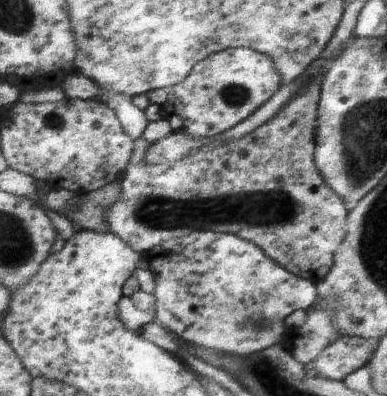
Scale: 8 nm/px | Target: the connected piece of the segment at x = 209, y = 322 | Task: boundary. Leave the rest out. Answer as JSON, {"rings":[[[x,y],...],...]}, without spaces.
{"rings":[[[192,231],[186,239],[166,241],[164,247],[153,254],[150,270],[155,277],[155,314],[157,321],[187,344],[246,357],[263,349],[281,344],[286,326],[284,319],[298,308],[306,311],[317,299],[317,285],[303,277],[290,273],[268,257],[260,247],[237,235]]]}

